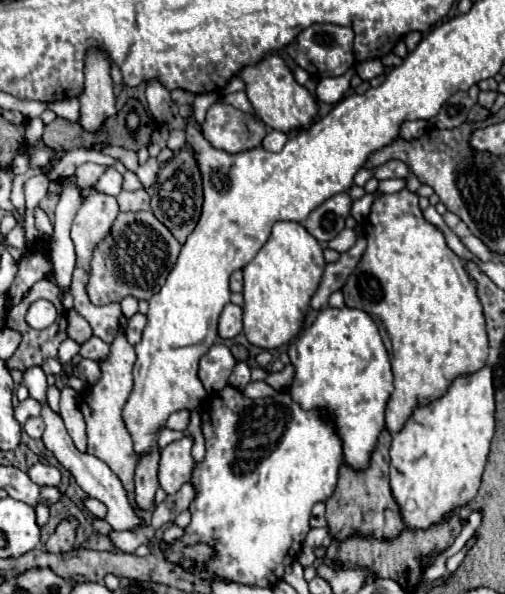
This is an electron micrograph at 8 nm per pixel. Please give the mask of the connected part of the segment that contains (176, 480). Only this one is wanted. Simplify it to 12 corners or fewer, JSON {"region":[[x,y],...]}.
{"region":[[192,437],[160,451],[158,479],[168,495],[192,477]]}

